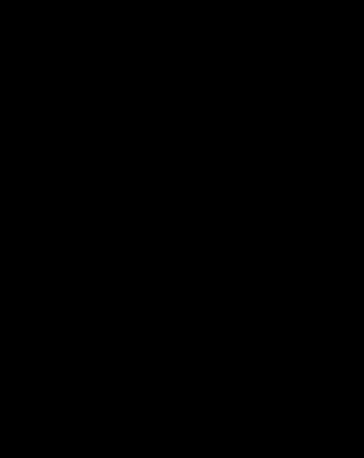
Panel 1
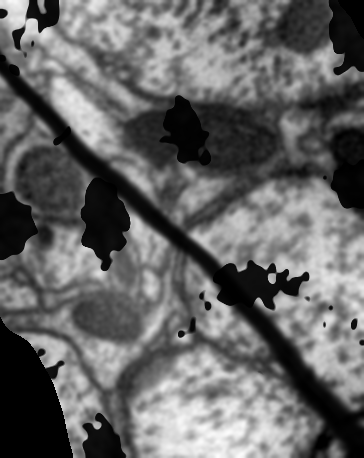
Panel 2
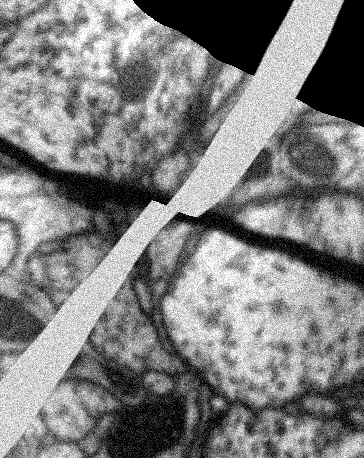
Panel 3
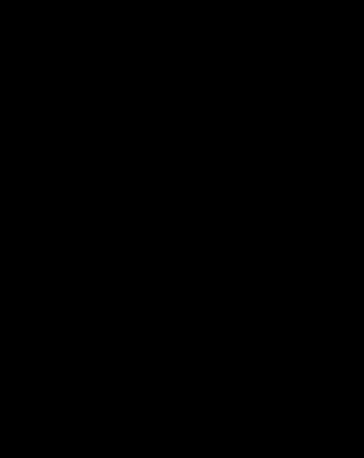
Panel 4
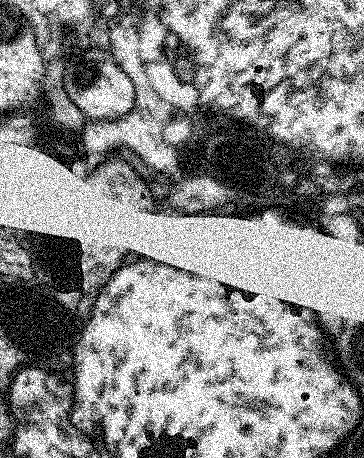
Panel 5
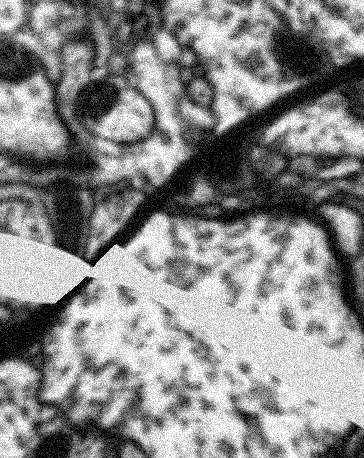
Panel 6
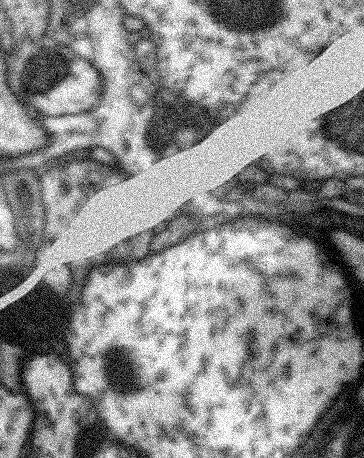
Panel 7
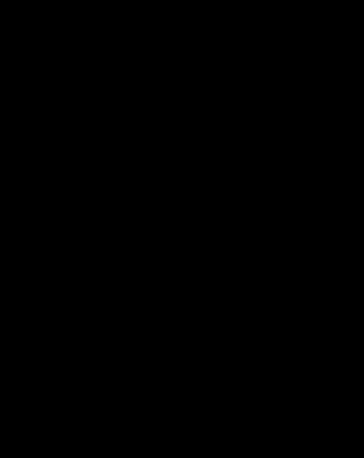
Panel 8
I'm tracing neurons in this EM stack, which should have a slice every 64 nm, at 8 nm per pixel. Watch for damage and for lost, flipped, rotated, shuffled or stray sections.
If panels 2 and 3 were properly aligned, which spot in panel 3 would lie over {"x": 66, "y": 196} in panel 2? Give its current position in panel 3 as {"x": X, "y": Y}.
{"x": 18, "y": 322}

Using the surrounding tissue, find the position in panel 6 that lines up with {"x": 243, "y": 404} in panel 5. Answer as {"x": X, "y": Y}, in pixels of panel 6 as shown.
{"x": 242, "y": 390}

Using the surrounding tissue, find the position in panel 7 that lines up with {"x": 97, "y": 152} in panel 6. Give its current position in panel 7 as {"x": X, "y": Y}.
{"x": 40, "y": 125}

